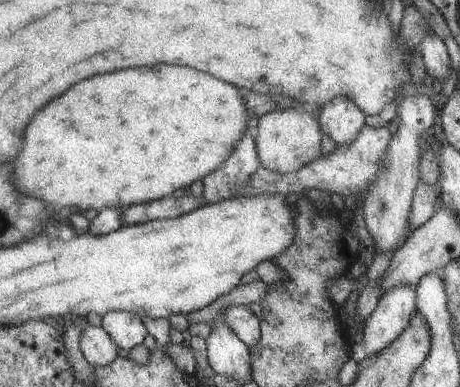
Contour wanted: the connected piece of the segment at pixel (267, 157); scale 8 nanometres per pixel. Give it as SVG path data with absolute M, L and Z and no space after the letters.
M284 104L279 110L267 112L260 116L254 137L256 138L257 154L260 155L260 166L281 172L281 174L303 169L305 165L322 156L323 131L319 128L318 119L311 116L311 111L308 109L301 112L300 108L289 109Z

